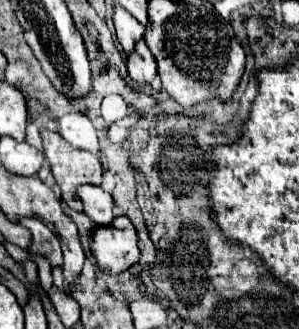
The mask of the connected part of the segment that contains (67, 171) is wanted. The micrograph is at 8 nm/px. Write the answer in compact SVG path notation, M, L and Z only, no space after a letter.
M41 128L43 138L43 154L51 164L51 172L55 176L57 186L61 188L63 202L83 212L83 204L77 196L77 188L83 184L101 184L103 178L103 166L97 156L93 156L87 150L79 150L65 142L57 132L51 132L47 128Z

